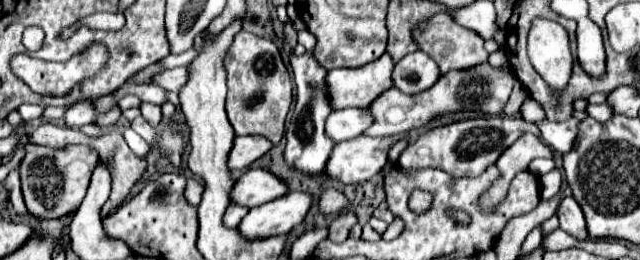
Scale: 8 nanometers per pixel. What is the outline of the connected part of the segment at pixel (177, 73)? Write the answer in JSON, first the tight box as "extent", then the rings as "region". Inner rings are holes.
{"extent":[150,68,186,94],"region":[[[186,68],[162,70],[162,72],[154,74],[150,82],[152,82],[152,84],[156,84],[156,86],[162,86],[162,88],[166,88],[166,90],[170,90],[170,92],[176,92],[176,94],[178,94],[180,86],[184,86],[184,82],[186,82]]]}

